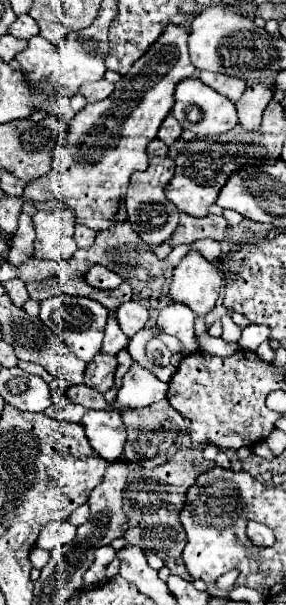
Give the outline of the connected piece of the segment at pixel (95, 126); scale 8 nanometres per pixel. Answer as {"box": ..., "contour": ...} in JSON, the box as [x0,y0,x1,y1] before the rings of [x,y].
{"box":[23,25,197,231],"contour":[[[167,25],[147,53],[131,71],[115,83],[109,99],[85,105],[71,121],[65,147],[53,151],[53,165],[45,177],[27,183],[23,199],[29,203],[59,199],[73,209],[77,223],[101,231],[117,221],[125,221],[125,191],[133,171],[145,171],[149,165],[147,143],[157,137],[159,125],[173,107],[173,91],[179,81],[197,73],[187,53],[189,31],[183,25]]]}

